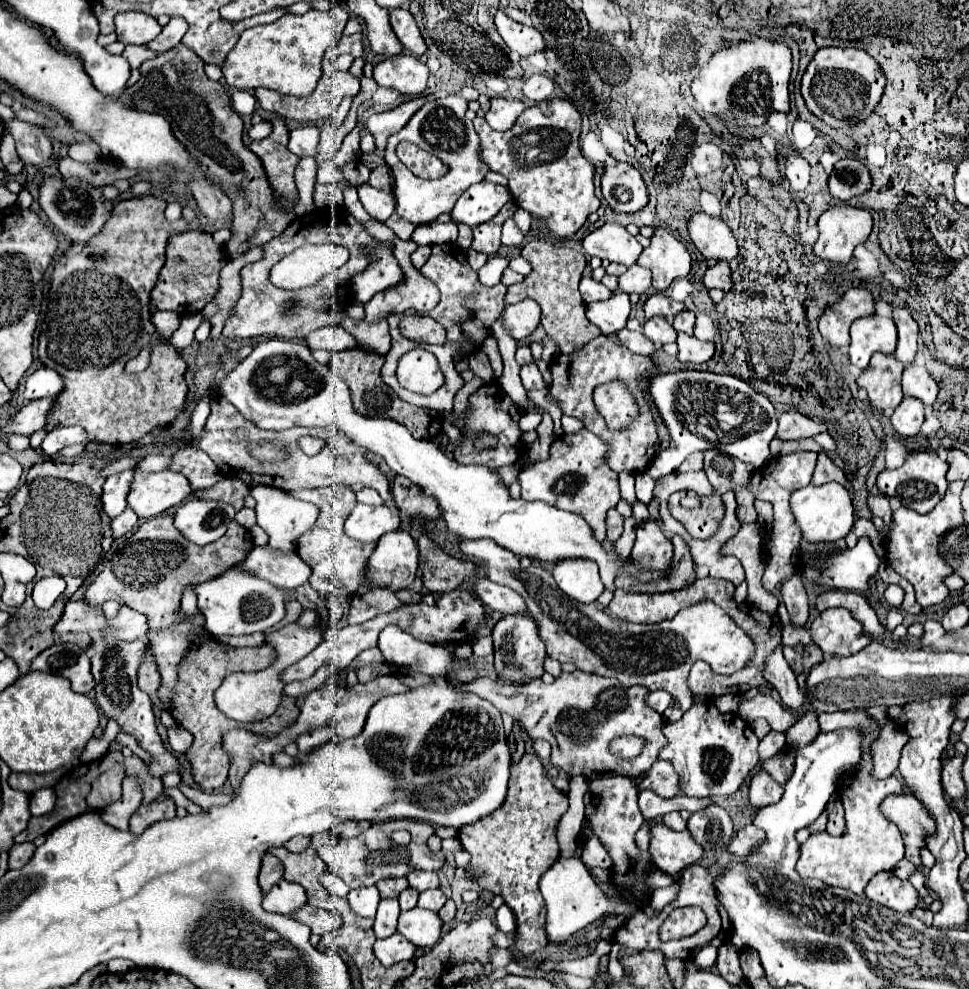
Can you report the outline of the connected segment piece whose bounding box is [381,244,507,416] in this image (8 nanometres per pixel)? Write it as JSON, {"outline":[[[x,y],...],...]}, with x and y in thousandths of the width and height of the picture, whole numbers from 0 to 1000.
{"outline":[[[457,247],[457,249],[447,249],[447,257],[443,259],[443,263],[434,269],[434,277],[439,281],[443,281],[445,285],[451,287],[453,295],[455,295],[455,305],[443,315],[445,322],[449,322],[459,334],[461,334],[461,346],[457,350],[441,350],[443,356],[449,358],[449,362],[453,364],[453,370],[457,374],[457,380],[461,380],[461,390],[455,390],[449,398],[445,400],[437,400],[437,398],[424,398],[422,394],[416,394],[412,390],[412,386],[408,386],[408,364],[412,364],[412,358],[418,358],[420,354],[426,354],[430,350],[430,346],[426,344],[420,344],[414,336],[412,336],[412,326],[414,326],[414,317],[404,317],[399,324],[401,324],[401,332],[404,332],[404,342],[406,342],[406,348],[404,348],[404,354],[399,356],[397,360],[397,368],[395,368],[395,374],[393,374],[393,380],[395,380],[395,386],[399,390],[406,392],[406,396],[420,408],[424,411],[430,411],[430,413],[441,413],[441,415],[451,415],[453,419],[461,421],[467,413],[467,400],[470,396],[480,388],[478,382],[474,380],[474,376],[470,374],[470,368],[467,368],[467,362],[472,358],[486,358],[490,352],[496,350],[496,346],[507,338],[507,328],[517,320],[519,315],[519,301],[521,301],[521,289],[519,287],[513,287],[513,289],[496,289],[494,283],[492,283],[492,277],[490,273],[484,269],[482,265],[482,259],[478,255],[476,259],[476,253],[470,249],[470,247]]]}

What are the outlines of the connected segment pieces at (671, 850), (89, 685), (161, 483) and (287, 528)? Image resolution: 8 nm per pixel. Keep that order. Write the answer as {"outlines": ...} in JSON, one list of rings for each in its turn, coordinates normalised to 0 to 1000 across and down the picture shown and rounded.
{"outlines":[[[[684,833],[672,837],[670,863],[680,880],[699,886],[705,878],[717,874],[725,866],[725,857],[713,847],[711,839],[697,841]]],[[[59,649],[53,655],[44,657],[32,669],[32,677],[53,679],[53,681],[71,686],[75,698],[82,702],[90,702],[98,694],[94,684],[94,667],[88,661],[88,657],[84,657],[75,649],[69,649],[69,651]]],[[[185,477],[139,479],[131,499],[131,512],[143,524],[160,524],[197,502],[195,485]]],[[[261,491],[259,495],[259,502],[265,506],[265,512],[263,512],[263,518],[265,518],[265,530],[276,538],[278,542],[278,550],[280,554],[286,554],[286,556],[296,556],[296,558],[302,558],[304,556],[304,548],[307,544],[325,530],[327,522],[329,522],[329,516],[319,510],[319,508],[313,508],[313,506],[307,506],[307,504],[300,504],[298,499],[294,499],[292,495],[284,495],[280,491]]]]}

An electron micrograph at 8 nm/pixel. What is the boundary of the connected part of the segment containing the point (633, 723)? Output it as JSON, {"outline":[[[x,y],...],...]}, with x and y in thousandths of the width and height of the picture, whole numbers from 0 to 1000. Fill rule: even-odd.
{"outline":[[[593,677],[579,679],[579,684],[573,686],[571,692],[552,688],[542,694],[527,694],[496,686],[484,692],[476,692],[474,696],[490,700],[496,706],[509,710],[509,714],[515,720],[525,722],[529,730],[542,736],[548,748],[564,748],[569,752],[569,772],[587,785],[602,783],[604,787],[616,787],[639,783],[655,791],[674,775],[674,770],[680,764],[680,758],[688,752],[688,746],[684,746],[682,740],[682,724],[664,710],[670,698],[664,698],[662,694],[645,696],[635,686],[620,686],[614,681],[602,681]],[[643,742],[664,744],[670,750],[670,754],[664,756],[659,766],[637,772],[635,764],[628,760],[628,750],[635,744]]]}

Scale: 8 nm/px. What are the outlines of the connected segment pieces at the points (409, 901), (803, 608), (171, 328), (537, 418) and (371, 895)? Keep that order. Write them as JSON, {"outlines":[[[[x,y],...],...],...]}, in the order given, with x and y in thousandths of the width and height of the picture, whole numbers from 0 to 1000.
{"outlines":[[[[420,898],[412,904],[412,914],[414,914],[414,920],[424,920],[430,916],[430,908],[432,908],[432,902],[428,898]]],[[[820,580],[820,584],[808,588],[806,601],[808,601],[808,609],[812,613],[816,629],[820,633],[831,633],[835,623],[835,611],[833,611],[833,601],[831,601],[827,584]]],[[[164,313],[164,315],[160,315],[156,320],[156,324],[166,334],[168,340],[176,340],[185,332],[185,320],[183,320],[183,315],[168,315],[168,313]]],[[[549,416],[540,420],[536,425],[536,432],[540,437],[553,435],[559,425],[560,419],[555,416]]],[[[379,896],[379,898],[370,898],[370,900],[362,900],[358,904],[360,914],[364,918],[366,924],[375,926],[375,928],[385,928],[391,916],[391,900],[387,896]]]]}

